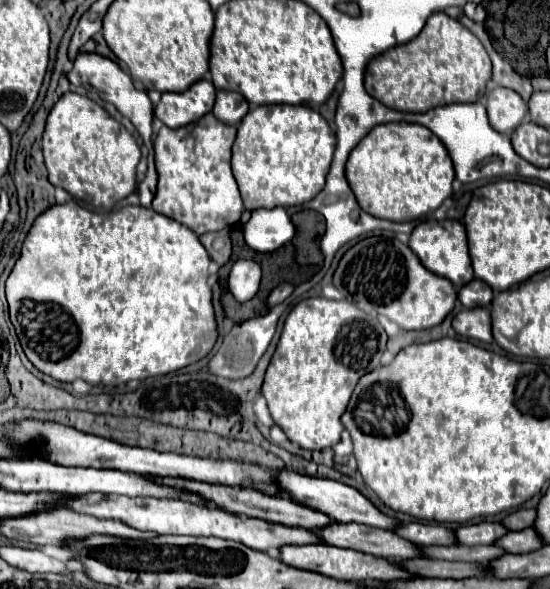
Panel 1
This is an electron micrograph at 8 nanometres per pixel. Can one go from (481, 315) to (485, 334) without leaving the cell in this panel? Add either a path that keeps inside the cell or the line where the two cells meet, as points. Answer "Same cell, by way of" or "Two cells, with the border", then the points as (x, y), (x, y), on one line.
Same cell, by way of (484, 329)

